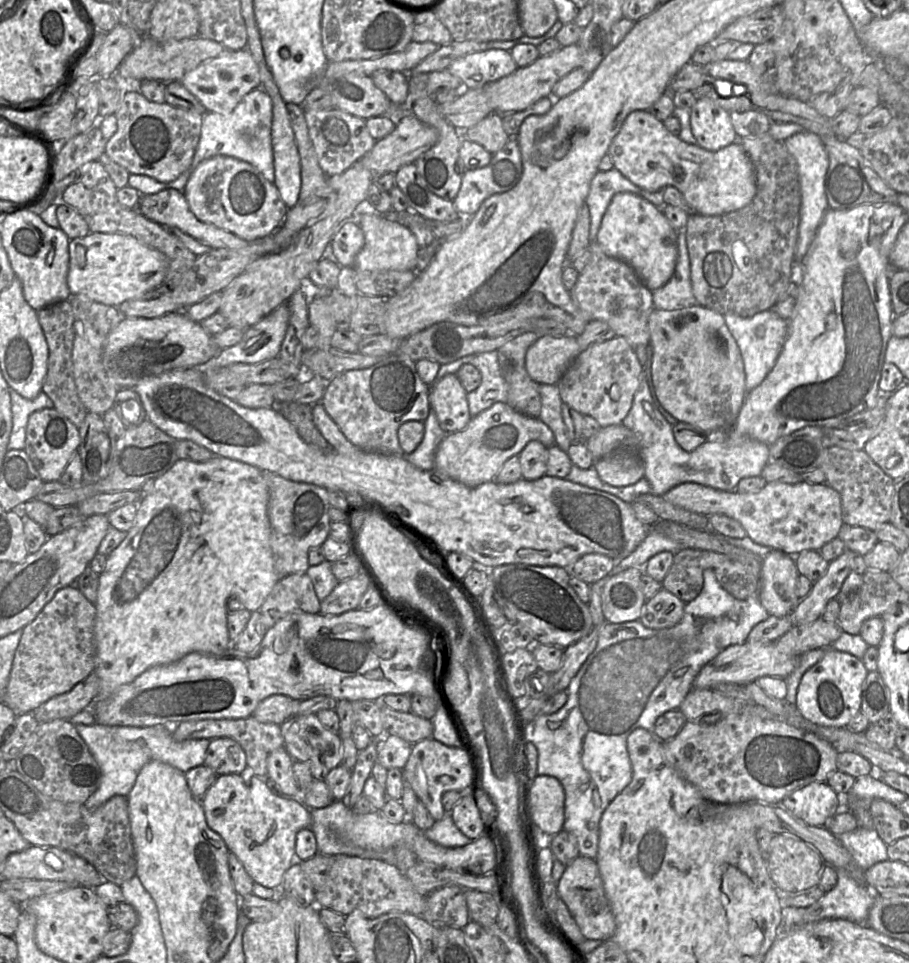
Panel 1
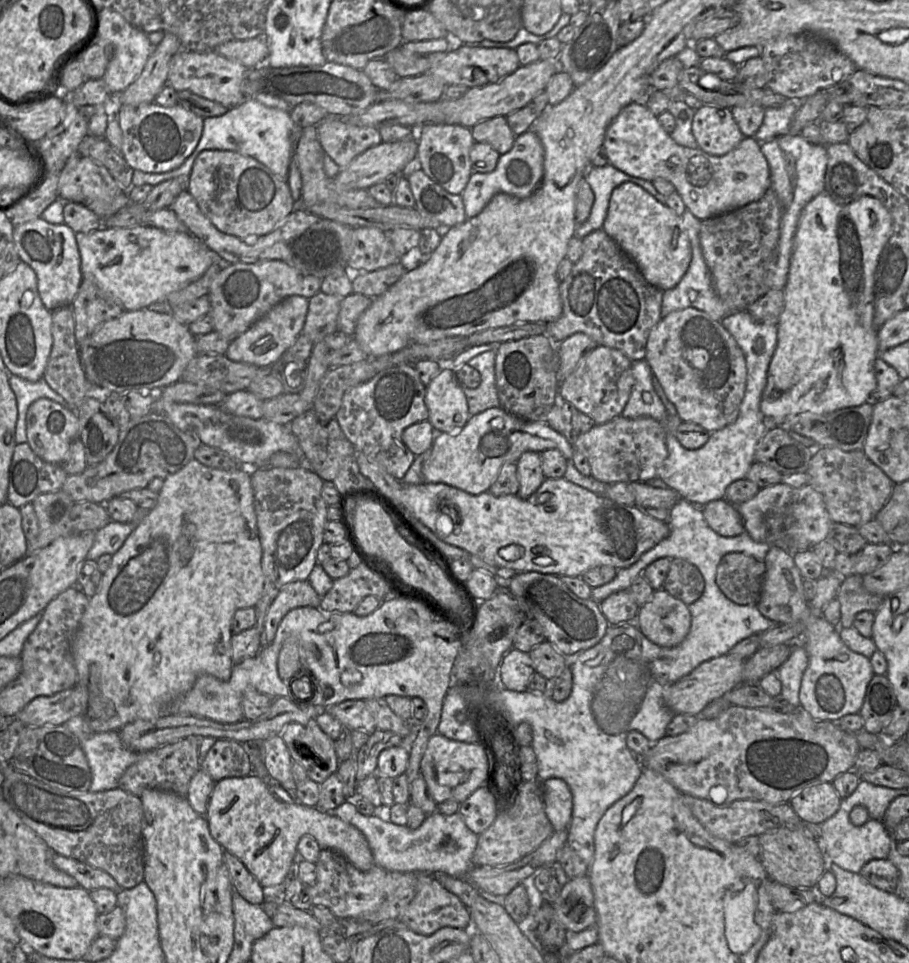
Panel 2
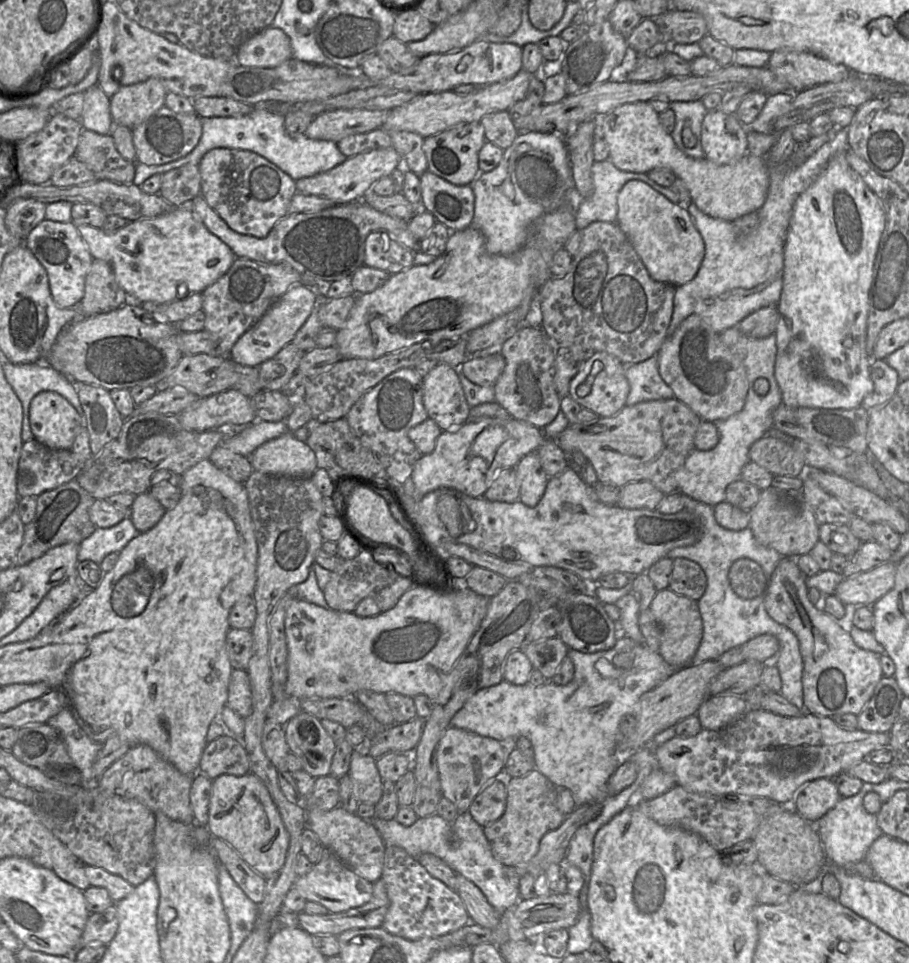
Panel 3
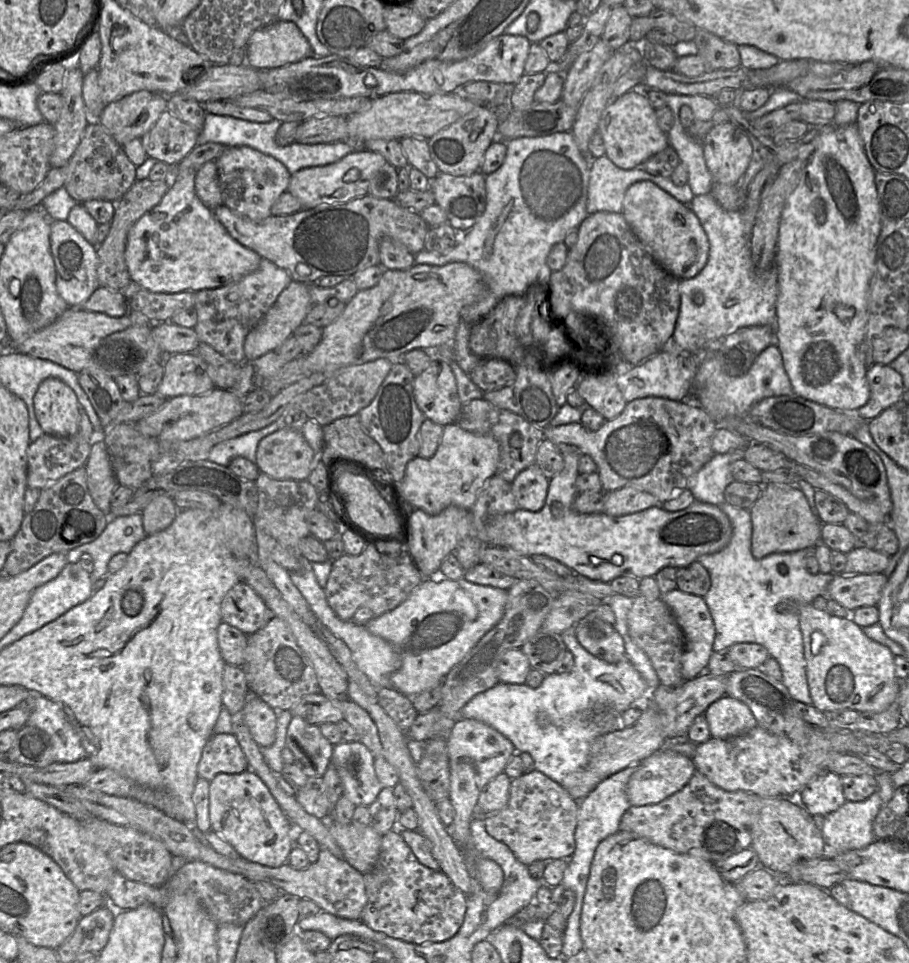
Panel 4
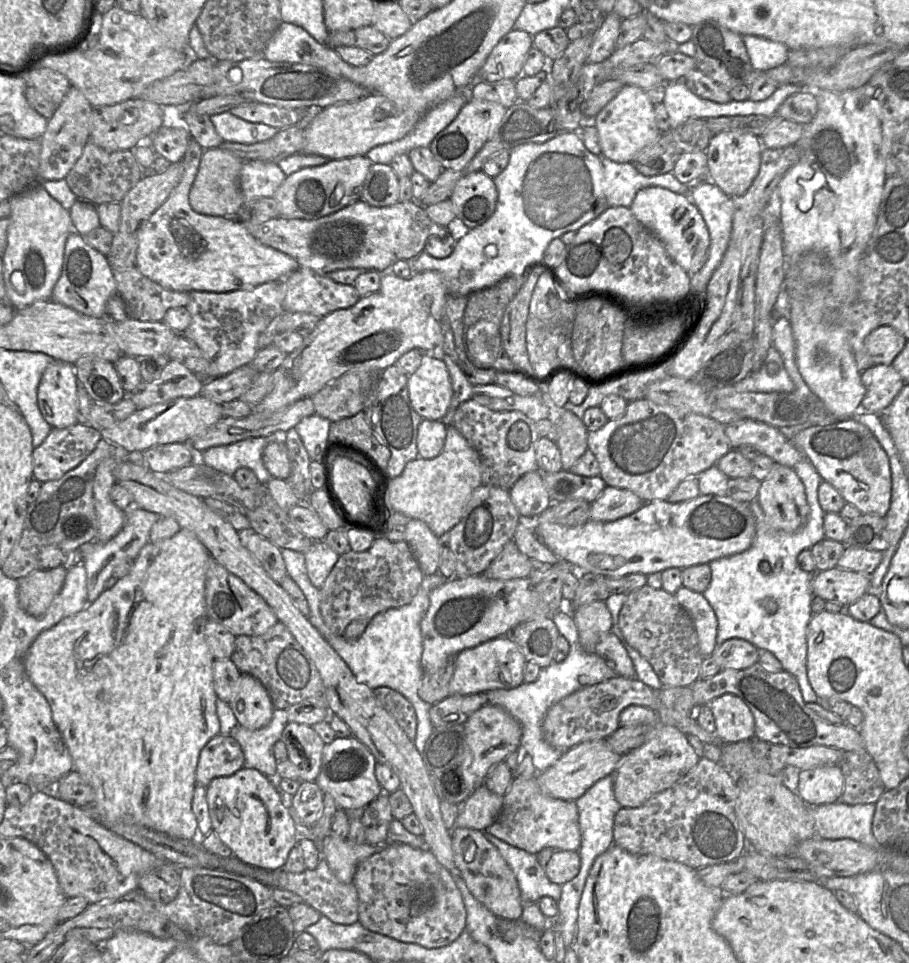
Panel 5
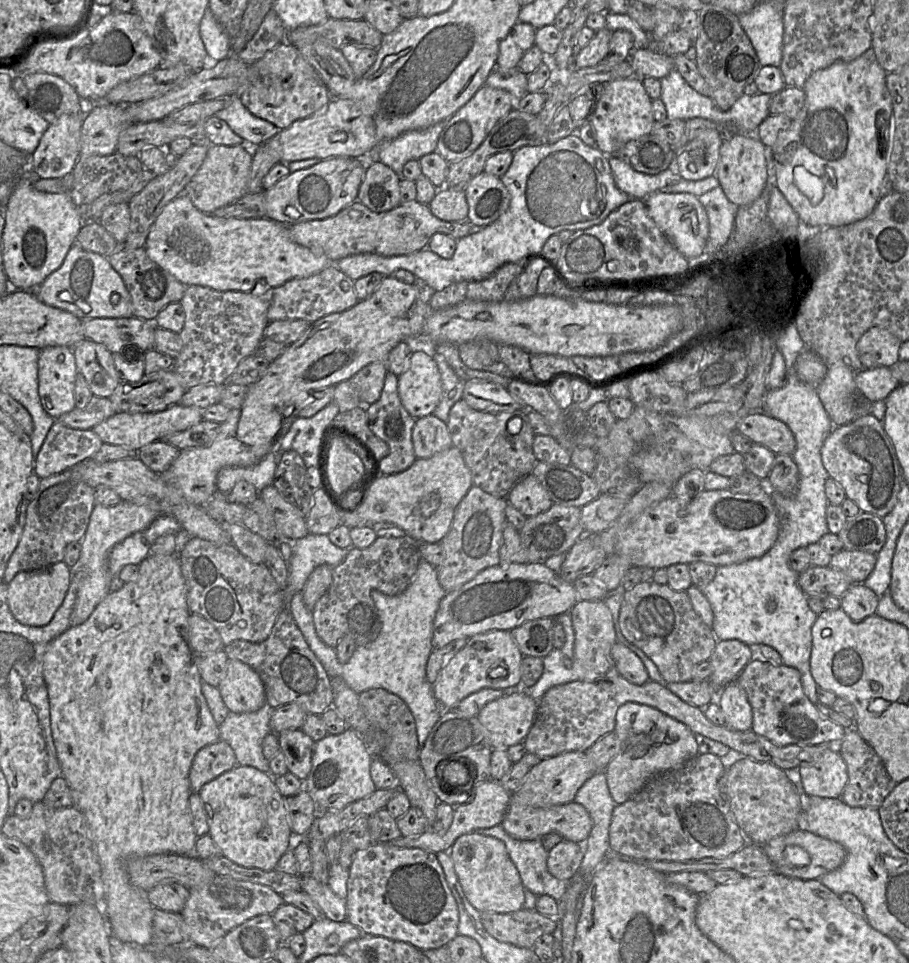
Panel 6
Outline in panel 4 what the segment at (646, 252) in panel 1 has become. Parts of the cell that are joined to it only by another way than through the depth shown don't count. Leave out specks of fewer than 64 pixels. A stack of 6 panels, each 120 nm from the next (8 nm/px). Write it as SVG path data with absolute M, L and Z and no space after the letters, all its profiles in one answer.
M639 181L626 191L622 214L654 260L679 280L698 275L709 256L709 241L695 213L650 181Z

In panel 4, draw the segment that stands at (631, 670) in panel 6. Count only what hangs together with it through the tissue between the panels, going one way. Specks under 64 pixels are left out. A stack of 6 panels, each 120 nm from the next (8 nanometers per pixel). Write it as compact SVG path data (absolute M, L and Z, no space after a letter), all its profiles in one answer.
M594 611L575 624L574 632L579 643L597 658L615 664L627 657L622 636Z

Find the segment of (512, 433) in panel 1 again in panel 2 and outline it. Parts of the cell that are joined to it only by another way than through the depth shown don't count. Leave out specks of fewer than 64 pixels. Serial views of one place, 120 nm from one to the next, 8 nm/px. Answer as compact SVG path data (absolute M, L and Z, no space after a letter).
M501 406L493 407L470 416L462 429L439 434L433 441L430 456L422 464L423 480L426 483L444 483L469 494L478 495L489 491L503 464L516 463L526 451L541 453L547 449L559 450L567 460L571 460L574 453L574 446L568 439L553 429L546 421L528 421L512 415Z

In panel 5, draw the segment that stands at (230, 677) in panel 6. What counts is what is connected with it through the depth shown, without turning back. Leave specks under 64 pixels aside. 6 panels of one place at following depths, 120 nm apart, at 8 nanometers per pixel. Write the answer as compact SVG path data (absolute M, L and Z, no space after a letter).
M248 674L240 675L229 706L238 725L249 730L265 727L272 719L274 706L263 684Z

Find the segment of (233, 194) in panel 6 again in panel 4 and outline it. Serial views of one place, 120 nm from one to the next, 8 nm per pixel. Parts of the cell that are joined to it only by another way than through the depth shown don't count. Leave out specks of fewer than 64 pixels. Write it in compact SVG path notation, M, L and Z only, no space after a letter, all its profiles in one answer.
M216 162L203 164L196 173L195 192L200 201L212 211L223 205Z

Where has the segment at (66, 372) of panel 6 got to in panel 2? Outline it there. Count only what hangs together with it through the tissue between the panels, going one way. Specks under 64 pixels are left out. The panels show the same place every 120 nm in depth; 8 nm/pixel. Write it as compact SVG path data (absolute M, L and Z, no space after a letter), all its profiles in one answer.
M48 398L34 401L26 414L27 443L45 462L63 464L71 442L79 437L79 418L76 413Z

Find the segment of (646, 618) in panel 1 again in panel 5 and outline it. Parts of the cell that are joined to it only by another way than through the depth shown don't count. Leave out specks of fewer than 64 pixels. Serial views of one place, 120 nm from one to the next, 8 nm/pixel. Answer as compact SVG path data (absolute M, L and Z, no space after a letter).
M684 586L680 587L674 596L693 620L701 654L704 658L711 656L716 648L718 630L714 609L702 593Z

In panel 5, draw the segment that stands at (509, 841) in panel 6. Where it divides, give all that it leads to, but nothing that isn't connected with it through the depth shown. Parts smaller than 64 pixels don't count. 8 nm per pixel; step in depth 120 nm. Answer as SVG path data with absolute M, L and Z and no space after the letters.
M487 831L485 838L499 851L503 859L513 871L520 890L522 904L537 903L544 896L558 901L561 896L561 885L553 883L545 874L535 854L514 847Z

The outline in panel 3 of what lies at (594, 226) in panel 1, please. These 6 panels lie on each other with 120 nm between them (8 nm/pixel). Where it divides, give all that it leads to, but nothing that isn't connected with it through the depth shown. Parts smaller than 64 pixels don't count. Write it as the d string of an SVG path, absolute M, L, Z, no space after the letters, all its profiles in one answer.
M607 159L600 162L594 162L591 168L591 176L594 184L594 191L589 198L583 199L576 210L576 229L584 230L593 222L603 221L608 223L616 223L618 213L618 194L623 186L630 180L640 180L654 190L665 196L674 204L680 203L679 197L670 189L660 186L646 173L632 173L618 169L611 160Z

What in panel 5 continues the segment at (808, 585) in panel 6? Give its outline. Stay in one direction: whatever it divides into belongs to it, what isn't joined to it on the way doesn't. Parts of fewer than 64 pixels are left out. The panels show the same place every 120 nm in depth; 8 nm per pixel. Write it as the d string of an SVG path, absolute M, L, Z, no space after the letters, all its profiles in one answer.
M834 566L814 574L812 589L814 595L820 596L825 601L835 601L846 607L871 590L870 575Z

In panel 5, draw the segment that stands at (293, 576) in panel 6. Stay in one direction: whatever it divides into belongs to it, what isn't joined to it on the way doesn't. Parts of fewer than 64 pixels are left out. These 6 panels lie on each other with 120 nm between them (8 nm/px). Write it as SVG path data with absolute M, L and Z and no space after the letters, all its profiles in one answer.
M324 540L314 541L312 546L304 553L308 577L314 587L320 589L339 555L329 548Z

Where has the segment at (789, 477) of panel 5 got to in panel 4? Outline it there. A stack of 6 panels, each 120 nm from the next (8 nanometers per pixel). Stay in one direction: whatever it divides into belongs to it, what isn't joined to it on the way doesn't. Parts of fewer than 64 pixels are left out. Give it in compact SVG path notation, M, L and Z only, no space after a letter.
M793 483L763 485L756 502L749 508L752 531L752 555L761 559L772 553L814 548L821 542L822 522L811 510L804 493Z

